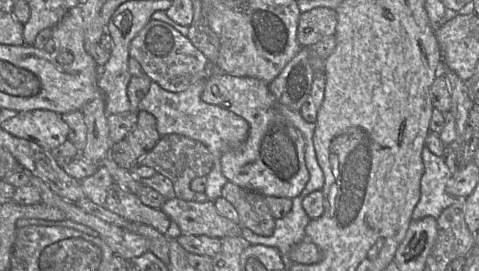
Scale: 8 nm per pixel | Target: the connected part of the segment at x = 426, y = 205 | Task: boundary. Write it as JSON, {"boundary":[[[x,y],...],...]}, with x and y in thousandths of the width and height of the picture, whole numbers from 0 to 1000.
{"boundary":[[[885,535],[881,590],[885,638],[877,679],[877,734],[862,775],[858,808],[877,812],[885,801],[912,808],[927,771],[962,734],[931,708],[931,683],[944,638],[925,583],[906,572],[894,539]]]}

